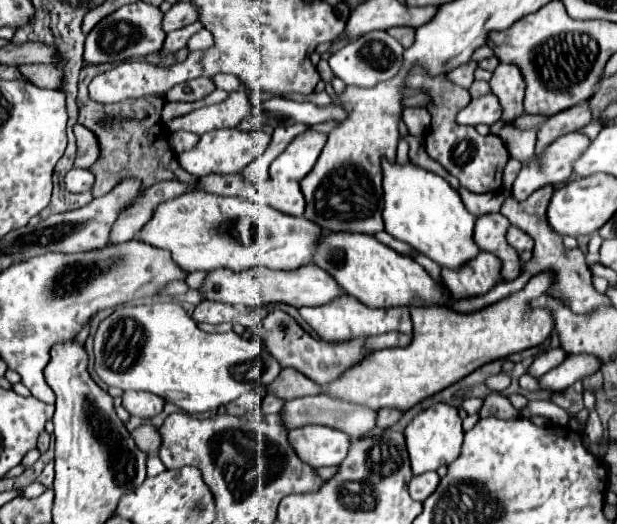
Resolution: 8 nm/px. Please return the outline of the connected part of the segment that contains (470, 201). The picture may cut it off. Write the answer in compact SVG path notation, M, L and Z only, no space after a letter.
M460 185L458 189L458 195L462 199L462 203L466 205L466 209L474 215L474 217L480 217L480 215L486 215L486 213L496 213L500 211L506 195L500 191L496 193L472 193L472 191L466 191L466 187Z

